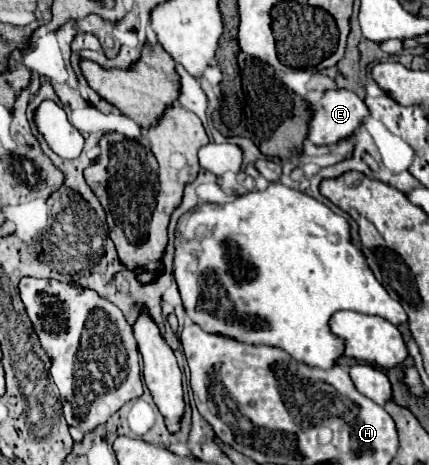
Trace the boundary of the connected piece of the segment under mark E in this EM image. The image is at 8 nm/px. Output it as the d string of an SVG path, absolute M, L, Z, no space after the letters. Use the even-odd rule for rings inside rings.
M346 89L326 91L312 109L314 117L310 119L308 139L314 145L336 145L354 135L368 119L368 107L364 101Z

